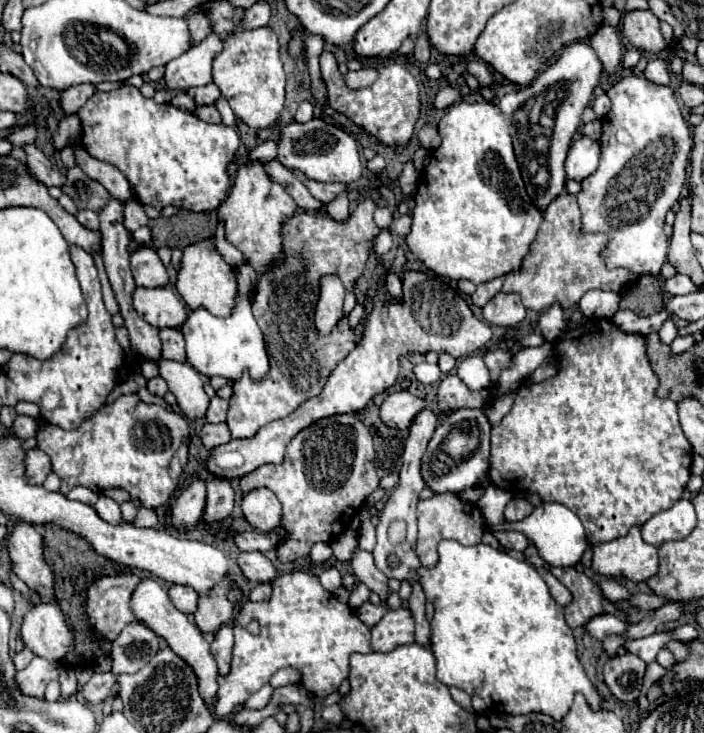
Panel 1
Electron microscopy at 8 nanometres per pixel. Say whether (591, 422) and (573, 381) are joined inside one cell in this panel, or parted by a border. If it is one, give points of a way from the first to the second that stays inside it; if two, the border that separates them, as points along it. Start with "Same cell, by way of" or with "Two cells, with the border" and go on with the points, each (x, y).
Same cell, by way of (579, 404)

